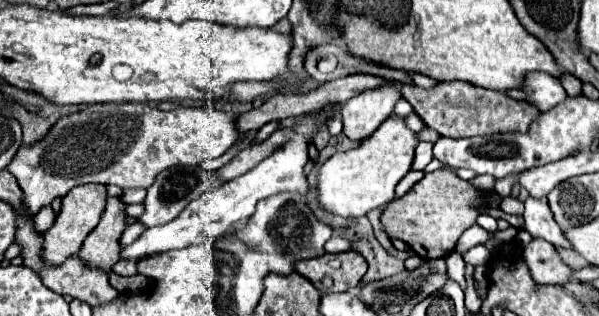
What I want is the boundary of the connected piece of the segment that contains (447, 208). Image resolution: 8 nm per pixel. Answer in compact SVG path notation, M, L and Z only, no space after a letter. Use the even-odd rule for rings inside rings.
M436 170L416 182L402 198L390 202L384 208L380 222L390 240L398 238L406 242L420 258L444 258L454 250L460 234L476 222L480 212L474 204L478 202L484 202L480 190L472 188L466 180L460 180L452 170Z

